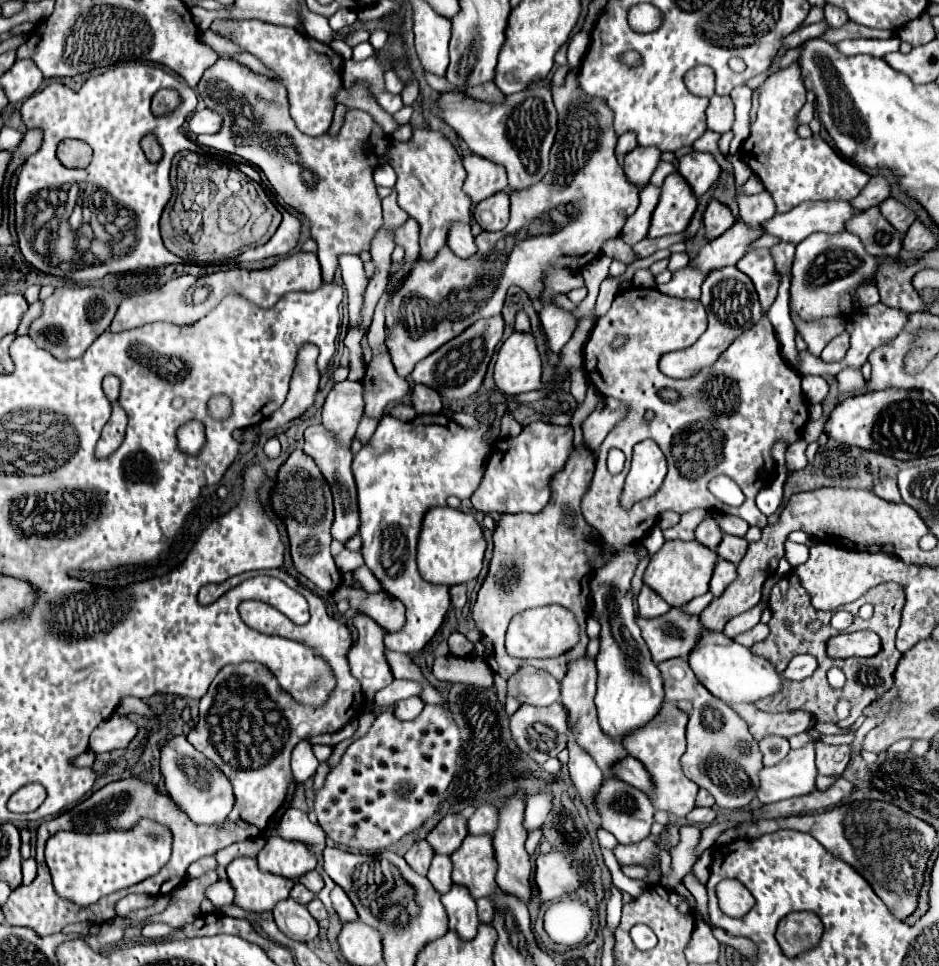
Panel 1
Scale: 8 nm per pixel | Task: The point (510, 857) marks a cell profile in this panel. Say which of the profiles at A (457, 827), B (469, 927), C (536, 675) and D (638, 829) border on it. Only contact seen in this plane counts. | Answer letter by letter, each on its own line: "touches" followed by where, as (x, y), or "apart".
A: apart
B: apart
C: apart
D: apart

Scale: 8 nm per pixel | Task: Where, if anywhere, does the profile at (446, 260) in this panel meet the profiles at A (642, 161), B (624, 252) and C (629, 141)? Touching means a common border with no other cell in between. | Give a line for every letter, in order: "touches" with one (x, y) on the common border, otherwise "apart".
A: touches (628, 179)
B: touches (605, 241)
C: touches (615, 147)

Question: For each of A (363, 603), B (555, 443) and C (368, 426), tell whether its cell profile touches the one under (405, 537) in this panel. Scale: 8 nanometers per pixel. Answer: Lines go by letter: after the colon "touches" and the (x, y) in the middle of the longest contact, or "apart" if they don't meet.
A: touches (394, 597)
B: touches (483, 470)
C: touches (373, 433)

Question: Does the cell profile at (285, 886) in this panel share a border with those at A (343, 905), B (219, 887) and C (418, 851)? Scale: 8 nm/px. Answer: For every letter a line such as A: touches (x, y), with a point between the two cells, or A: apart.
A: apart
B: touches (233, 888)
C: apart

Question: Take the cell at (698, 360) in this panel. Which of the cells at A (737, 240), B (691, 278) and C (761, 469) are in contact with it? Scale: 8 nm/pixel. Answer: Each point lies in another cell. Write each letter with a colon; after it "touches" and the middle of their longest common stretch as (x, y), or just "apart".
A: touches (720, 267)
B: touches (701, 286)
C: touches (745, 329)

